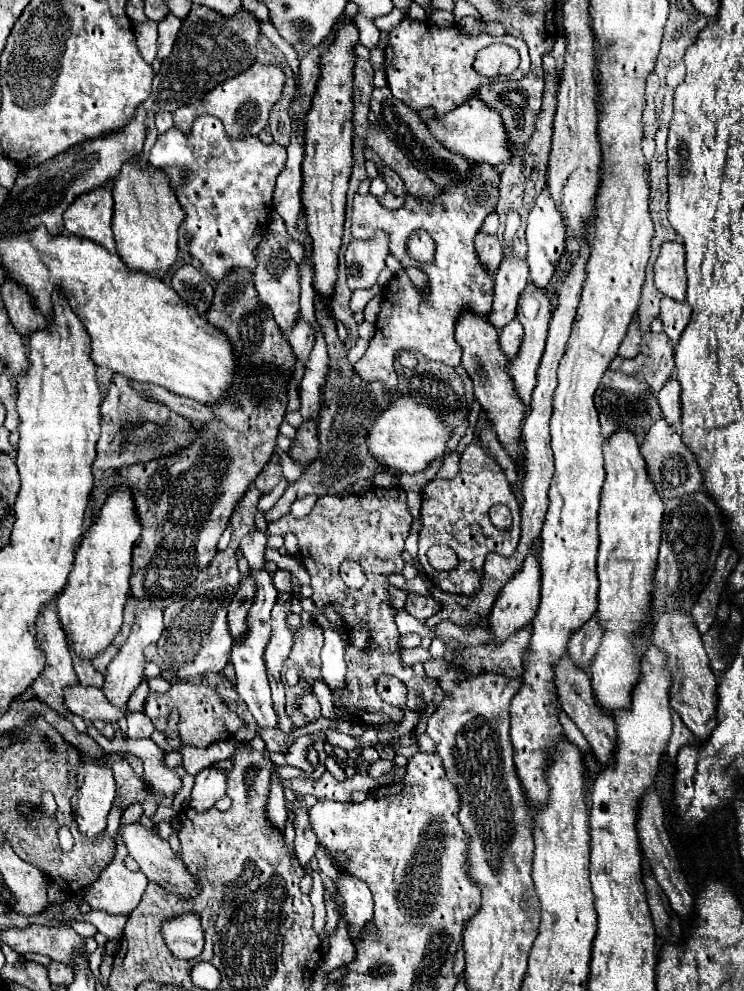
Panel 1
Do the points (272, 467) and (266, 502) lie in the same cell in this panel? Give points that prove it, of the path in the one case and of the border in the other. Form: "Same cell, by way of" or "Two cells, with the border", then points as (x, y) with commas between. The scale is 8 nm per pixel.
Two cells, with the border (261, 495), (269, 494), (278, 485), (278, 482), (280, 482), (280, 480), (283, 477)

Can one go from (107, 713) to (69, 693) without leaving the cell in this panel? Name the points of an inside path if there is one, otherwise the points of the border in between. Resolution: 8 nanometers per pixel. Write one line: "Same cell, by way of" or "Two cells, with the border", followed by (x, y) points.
Same cell, by way of (88, 697)

